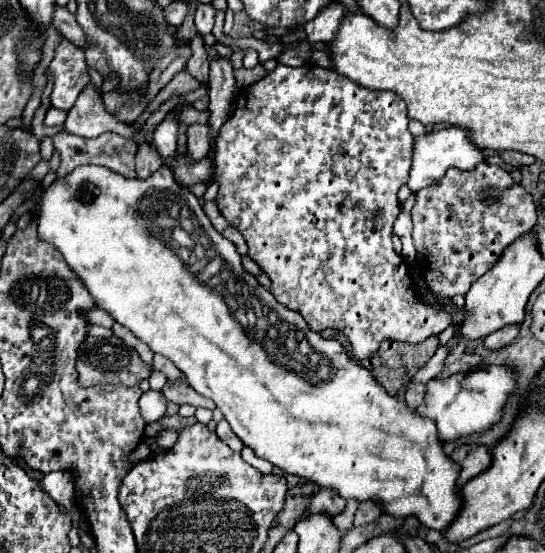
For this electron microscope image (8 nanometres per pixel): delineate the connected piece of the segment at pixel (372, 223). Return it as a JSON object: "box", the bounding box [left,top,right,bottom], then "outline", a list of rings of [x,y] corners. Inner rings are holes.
{"box":[215,65,451,359],"outline":[[[277,65],[271,73],[267,73],[261,81],[253,83],[247,93],[237,93],[235,97],[235,109],[227,123],[221,127],[217,137],[217,155],[215,155],[215,179],[219,181],[219,193],[217,193],[217,205],[221,215],[233,225],[247,241],[249,257],[263,269],[263,273],[271,279],[271,293],[273,297],[283,303],[285,307],[297,311],[303,315],[311,331],[321,333],[323,329],[337,329],[347,335],[347,339],[353,345],[353,353],[357,359],[373,357],[385,339],[393,341],[405,341],[405,343],[423,343],[431,335],[439,335],[451,325],[451,315],[445,309],[437,309],[433,305],[427,305],[419,299],[415,285],[409,275],[409,267],[393,251],[391,235],[393,235],[393,223],[399,215],[399,201],[397,201],[397,189],[407,183],[407,173],[411,167],[411,149],[413,149],[413,135],[407,129],[407,107],[403,99],[395,93],[387,91],[371,91],[365,89],[351,79],[339,75],[333,69],[323,67],[287,67]]]}

